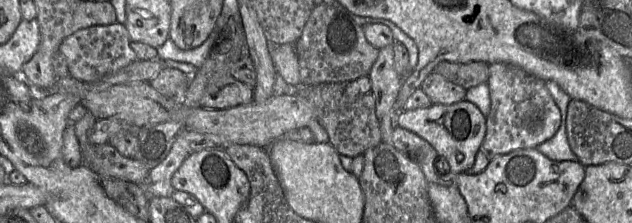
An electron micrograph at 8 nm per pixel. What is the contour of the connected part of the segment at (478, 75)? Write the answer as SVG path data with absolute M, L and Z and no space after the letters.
M443 61L434 68L433 72L467 90L479 84L487 83L489 64L480 61L469 63Z

